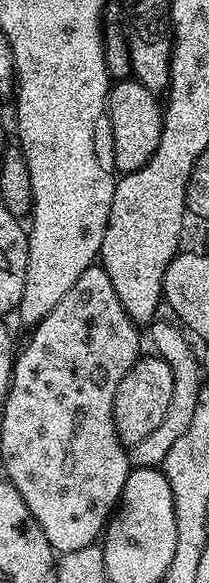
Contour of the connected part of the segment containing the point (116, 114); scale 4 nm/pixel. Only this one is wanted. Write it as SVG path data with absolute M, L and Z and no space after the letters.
M127 79L113 82L108 94L108 116L114 144L114 168L119 174L136 171L152 159L152 151L156 151L160 143L163 112L156 94L148 91L148 87L139 81Z

